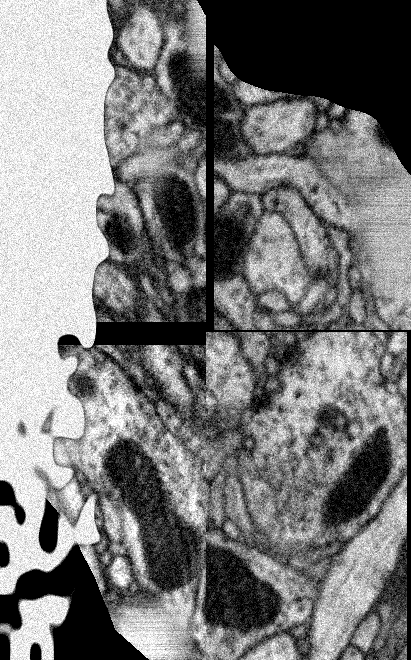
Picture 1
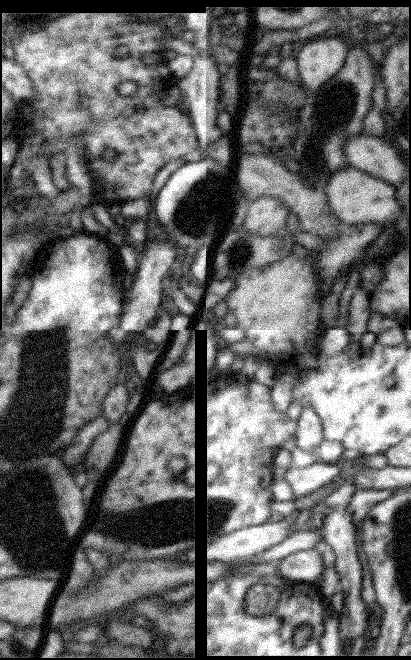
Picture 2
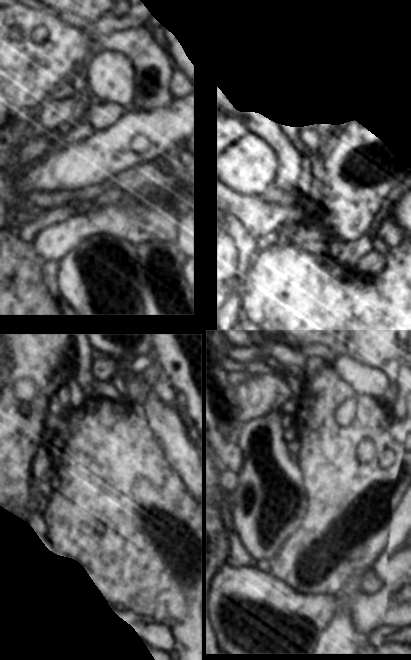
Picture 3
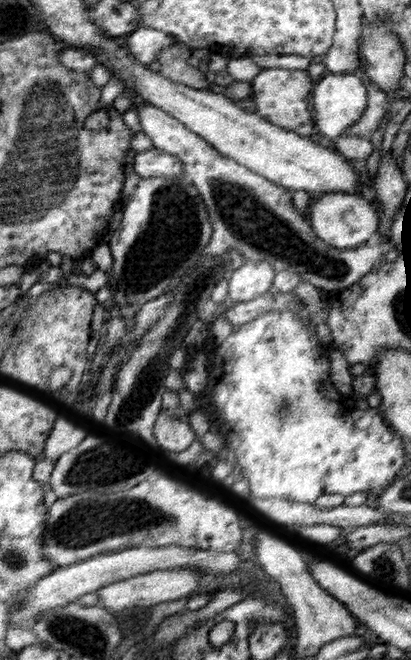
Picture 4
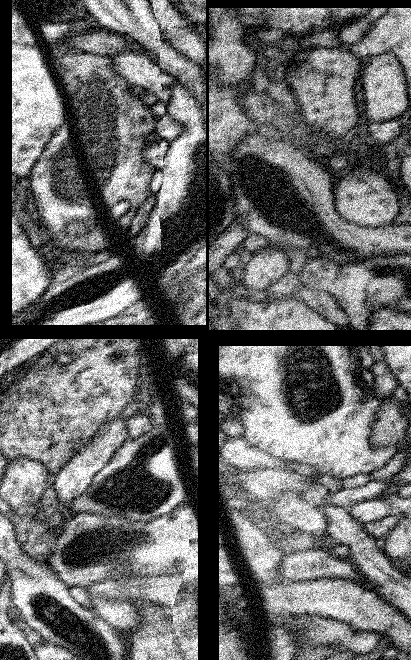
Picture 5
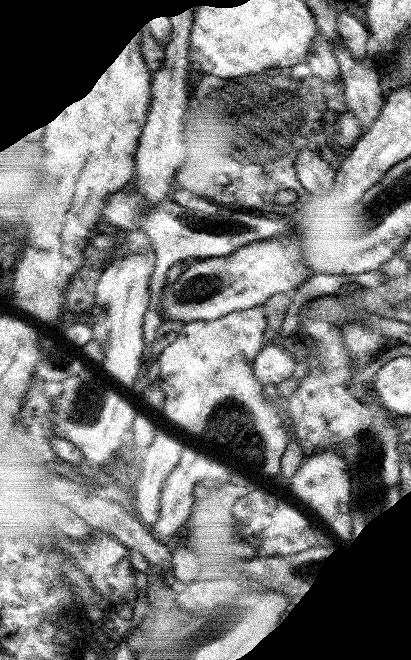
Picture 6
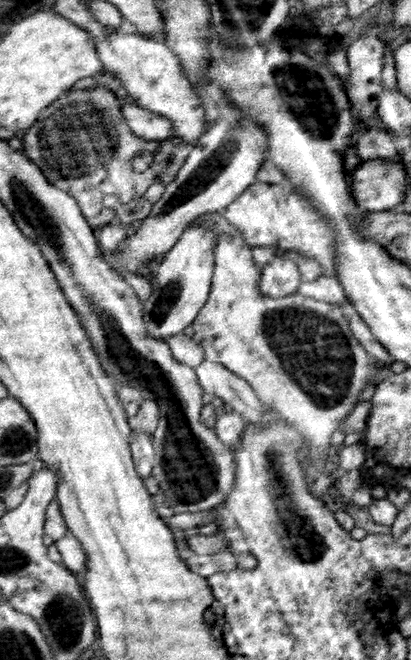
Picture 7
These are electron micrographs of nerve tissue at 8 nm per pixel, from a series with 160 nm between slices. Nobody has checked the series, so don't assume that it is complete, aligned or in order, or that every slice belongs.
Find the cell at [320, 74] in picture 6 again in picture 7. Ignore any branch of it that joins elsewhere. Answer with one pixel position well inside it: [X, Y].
[150, 71]

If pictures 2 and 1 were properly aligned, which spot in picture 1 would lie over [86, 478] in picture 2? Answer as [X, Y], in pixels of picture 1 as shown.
[233, 529]

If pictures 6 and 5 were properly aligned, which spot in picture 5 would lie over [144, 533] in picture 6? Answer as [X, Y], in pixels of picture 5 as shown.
[319, 528]

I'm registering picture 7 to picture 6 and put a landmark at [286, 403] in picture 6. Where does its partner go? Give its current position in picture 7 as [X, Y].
[317, 281]

